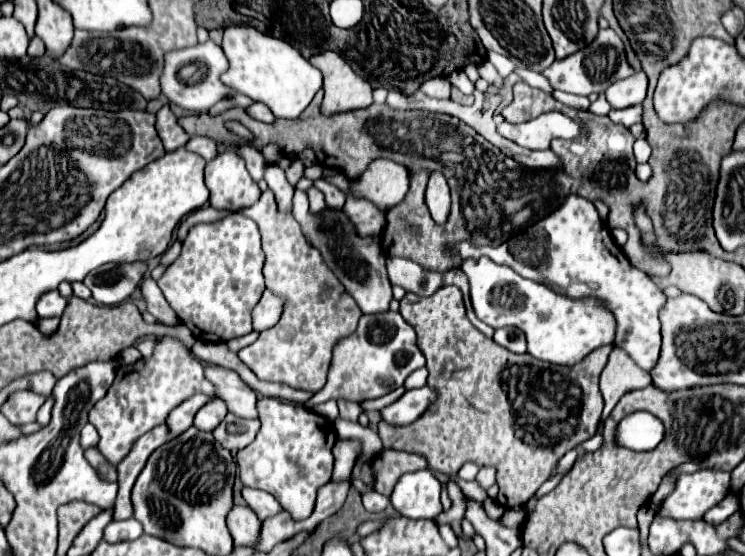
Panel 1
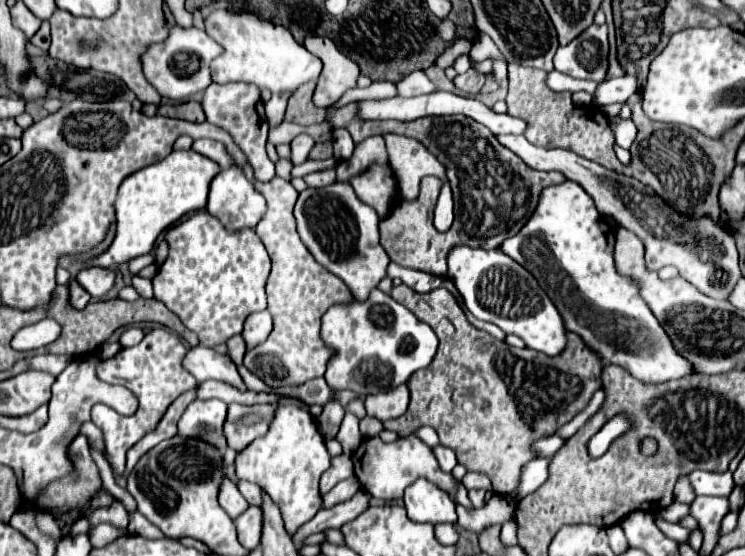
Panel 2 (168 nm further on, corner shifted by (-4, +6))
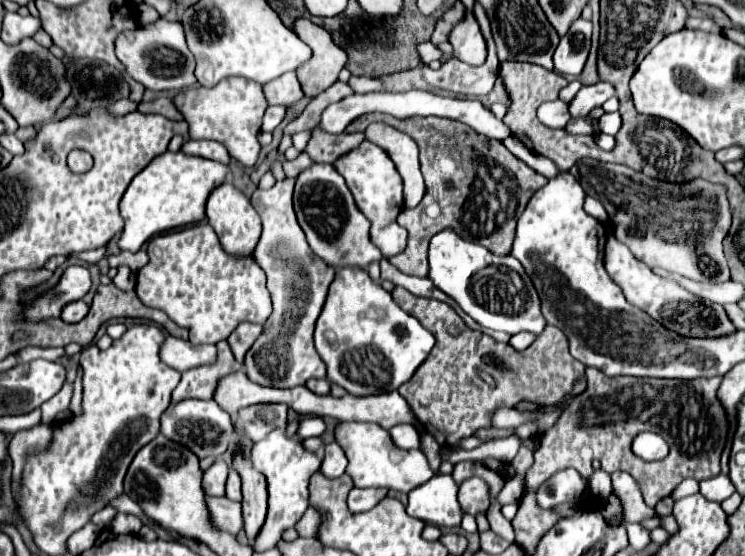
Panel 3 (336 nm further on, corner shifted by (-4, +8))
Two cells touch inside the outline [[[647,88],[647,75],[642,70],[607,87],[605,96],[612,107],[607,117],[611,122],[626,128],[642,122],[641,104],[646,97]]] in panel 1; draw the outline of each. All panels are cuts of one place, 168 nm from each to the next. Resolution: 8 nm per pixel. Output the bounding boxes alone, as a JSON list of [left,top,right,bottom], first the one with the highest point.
[[605,70,647,109],[607,105,643,128]]

